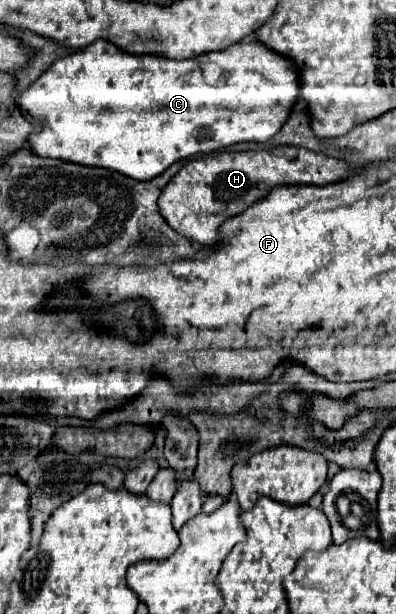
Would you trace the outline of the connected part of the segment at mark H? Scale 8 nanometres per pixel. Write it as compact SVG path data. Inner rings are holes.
M277 146L271 150L249 152L219 152L213 156L187 162L165 184L159 194L157 206L167 224L185 238L193 238L205 246L215 244L219 238L219 226L235 214L247 210L255 200L267 196L273 186L281 184L321 184L343 180L350 174L347 162L315 154L299 146Z

